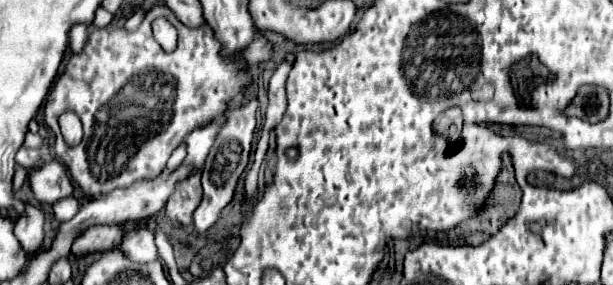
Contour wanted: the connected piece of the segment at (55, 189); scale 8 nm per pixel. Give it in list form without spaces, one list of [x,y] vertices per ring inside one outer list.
[[[60,161],[40,163],[36,169],[26,169],[28,183],[34,197],[40,203],[56,203],[68,195],[72,195],[72,181],[66,173],[66,167]]]

